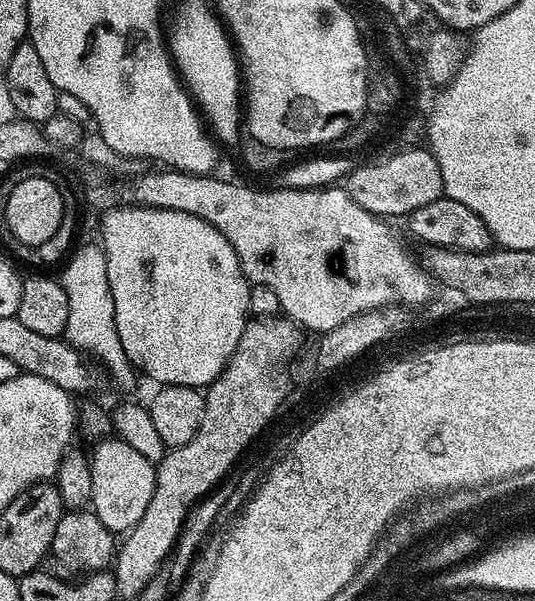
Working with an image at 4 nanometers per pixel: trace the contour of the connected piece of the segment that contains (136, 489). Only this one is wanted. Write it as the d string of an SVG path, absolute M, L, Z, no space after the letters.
M108 436L94 443L95 451L90 451L89 461L93 476L93 492L90 509L98 516L102 524L115 536L126 535L145 516L149 500L153 500L155 491L156 463L145 460L137 448L129 448L117 436Z

